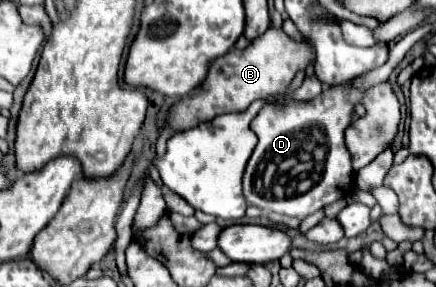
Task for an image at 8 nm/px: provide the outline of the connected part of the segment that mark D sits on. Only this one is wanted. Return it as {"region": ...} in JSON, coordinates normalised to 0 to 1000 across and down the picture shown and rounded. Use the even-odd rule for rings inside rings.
{"region":[[[787,289],[700,359],[654,352],[603,373],[576,422],[576,449],[594,477],[594,498],[562,589],[557,666],[567,714],[695,770],[745,714],[787,693],[810,652],[805,540],[791,512],[787,463],[805,429],[810,359],[823,359],[828,331],[828,317]],[[722,443],[732,443],[732,568],[722,568],[727,491],[713,470]]]}

